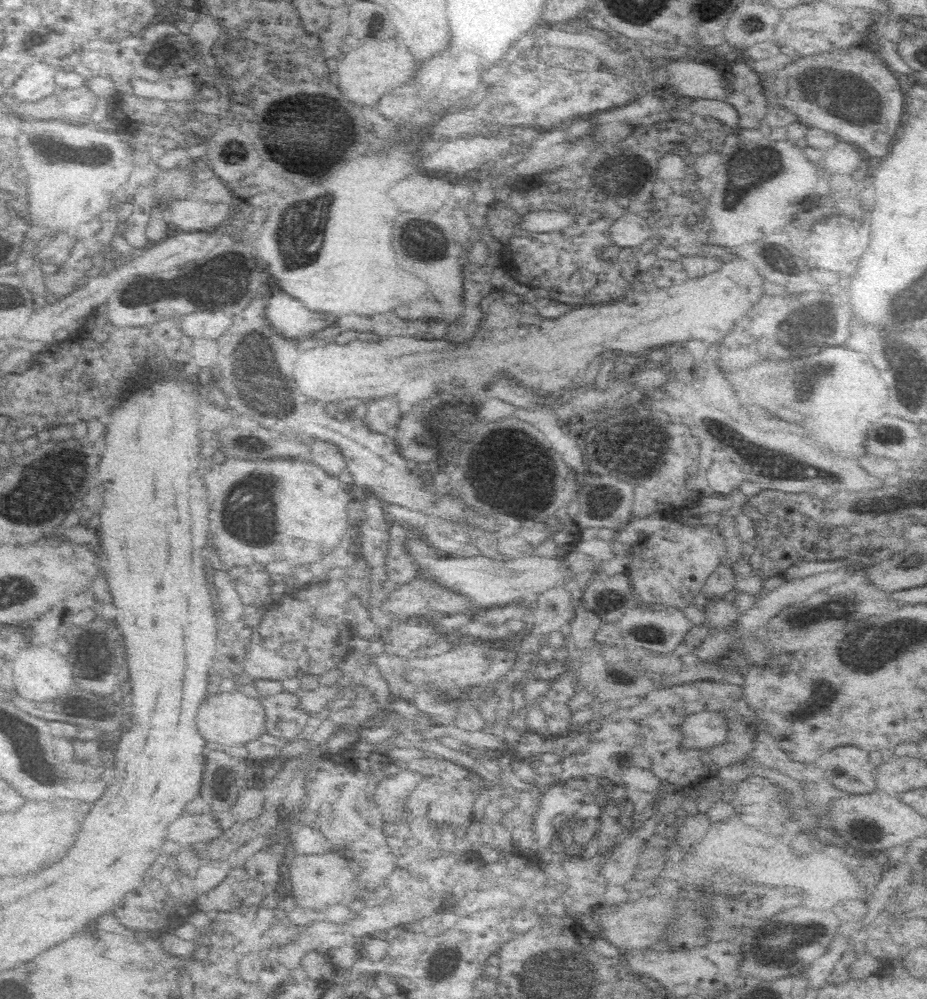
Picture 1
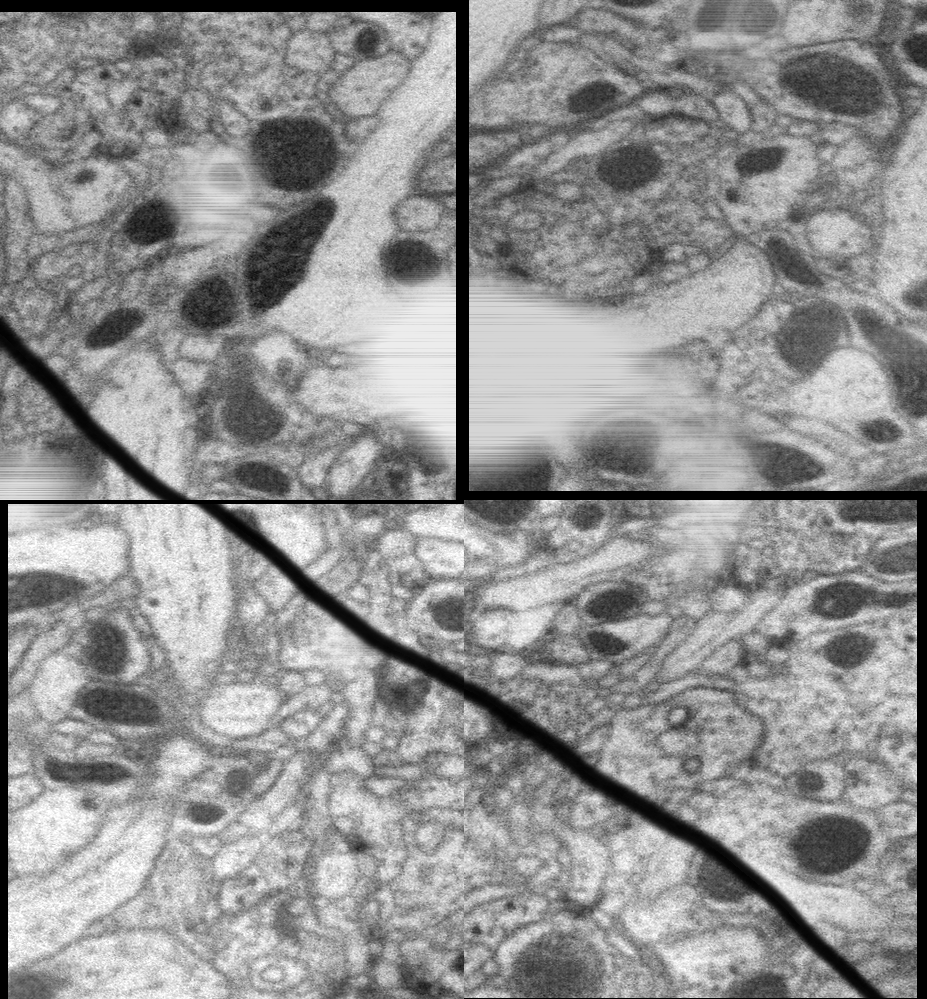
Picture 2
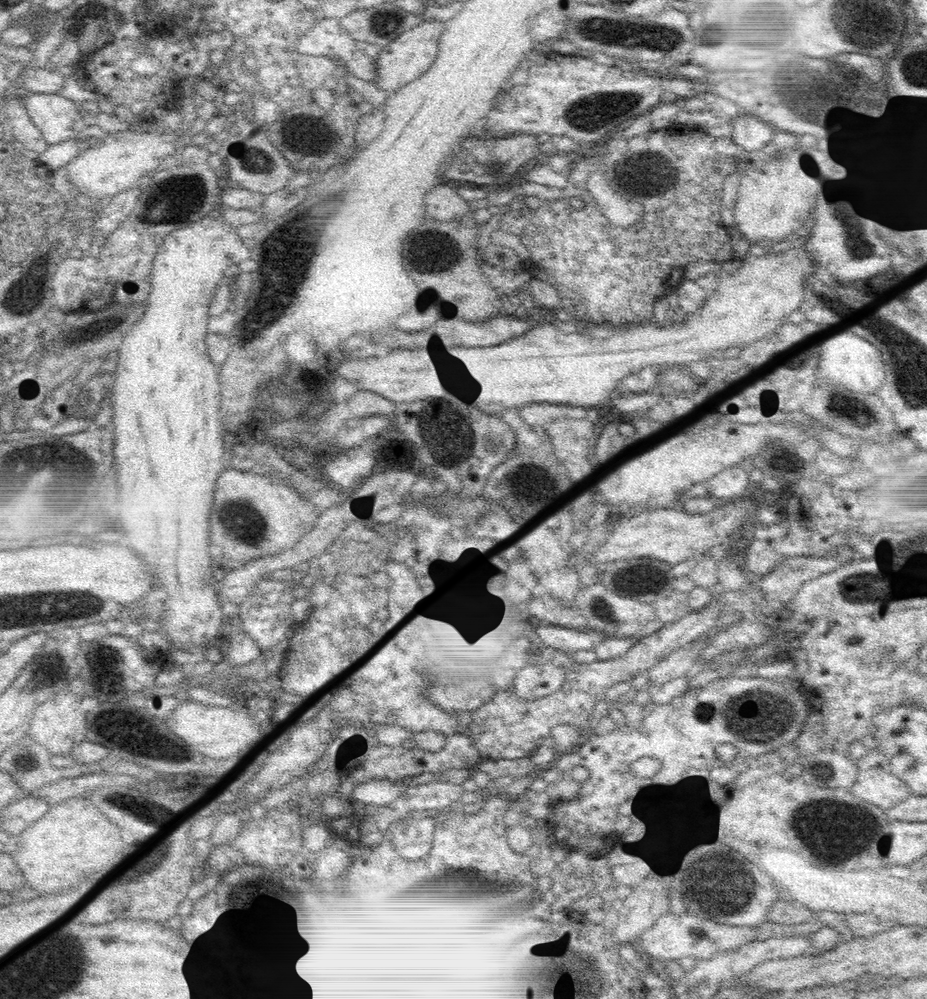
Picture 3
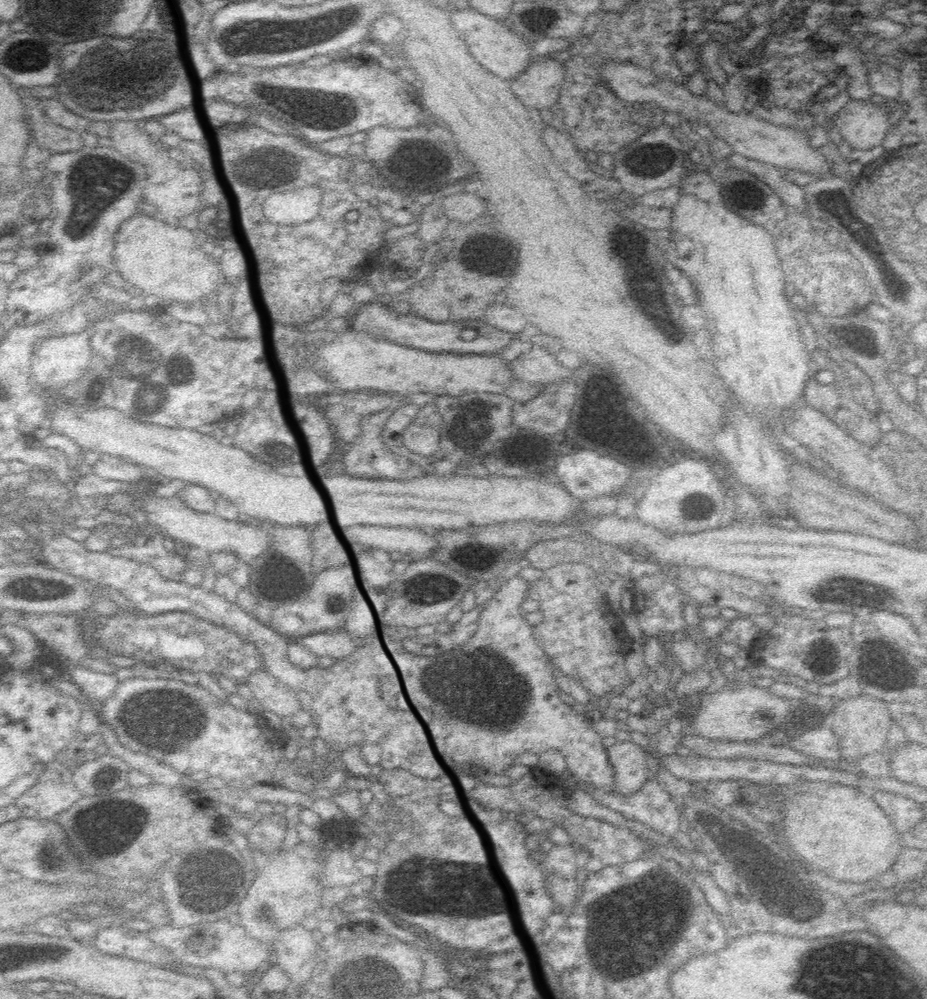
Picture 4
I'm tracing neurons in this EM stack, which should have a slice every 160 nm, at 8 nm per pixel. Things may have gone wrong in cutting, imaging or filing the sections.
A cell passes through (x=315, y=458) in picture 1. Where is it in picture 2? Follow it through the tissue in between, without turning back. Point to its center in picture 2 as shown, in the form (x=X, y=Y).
(x=312, y=474)

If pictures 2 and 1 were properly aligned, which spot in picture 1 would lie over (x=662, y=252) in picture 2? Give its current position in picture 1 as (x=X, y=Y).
(x=661, y=256)

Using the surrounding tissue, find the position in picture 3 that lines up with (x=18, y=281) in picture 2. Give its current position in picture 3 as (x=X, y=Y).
(x=42, y=253)

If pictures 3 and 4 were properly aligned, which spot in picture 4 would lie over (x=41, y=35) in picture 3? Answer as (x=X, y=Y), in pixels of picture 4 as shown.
(x=885, y=34)

